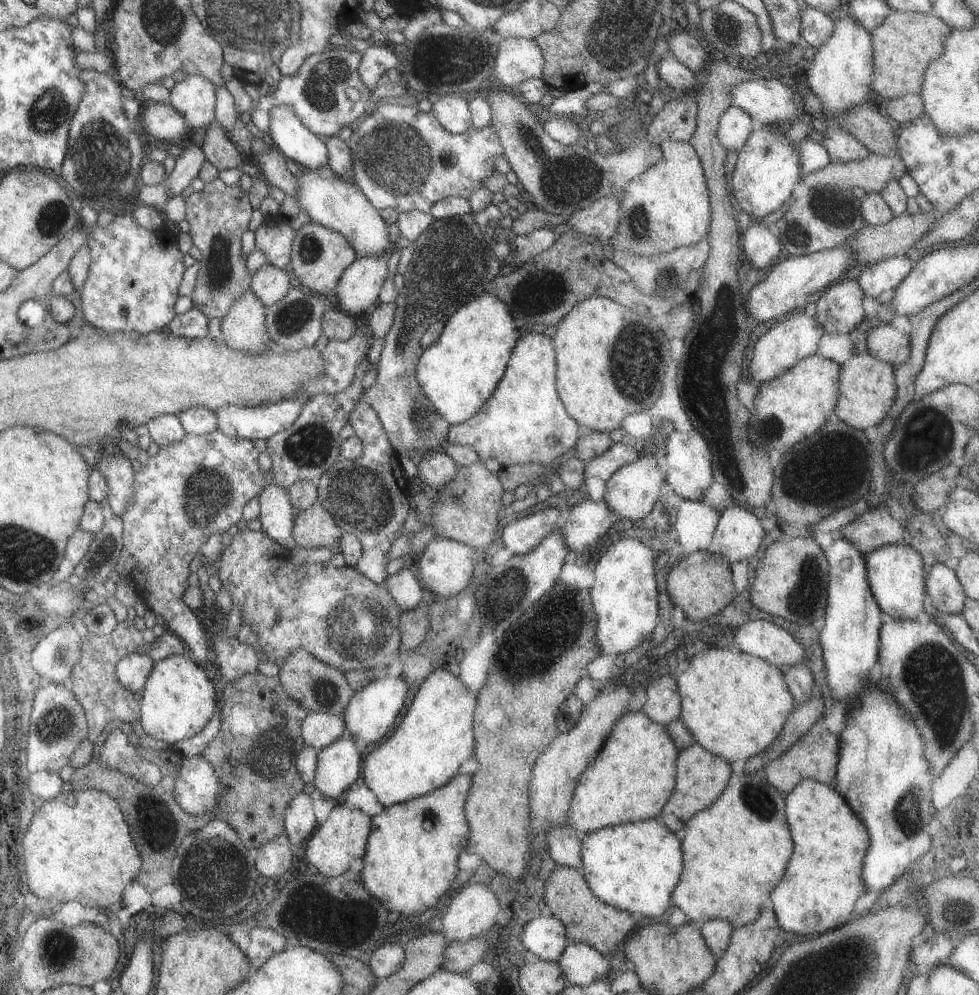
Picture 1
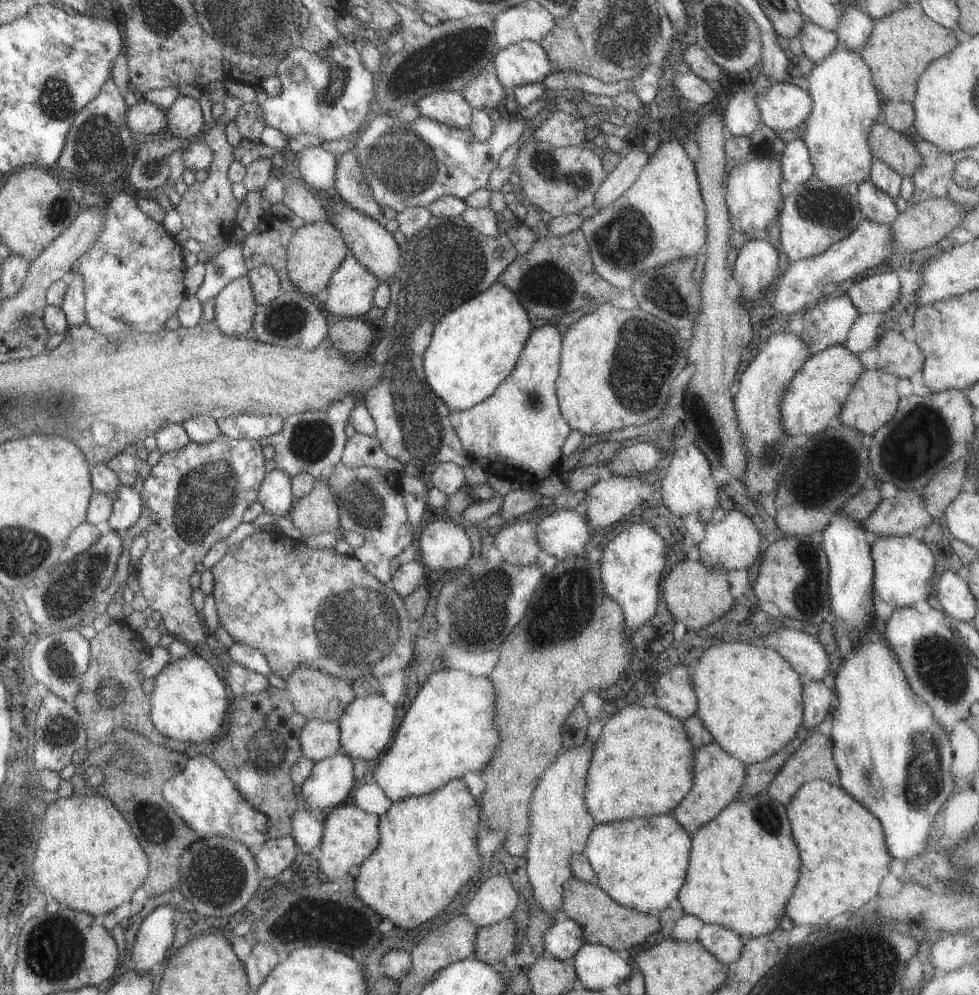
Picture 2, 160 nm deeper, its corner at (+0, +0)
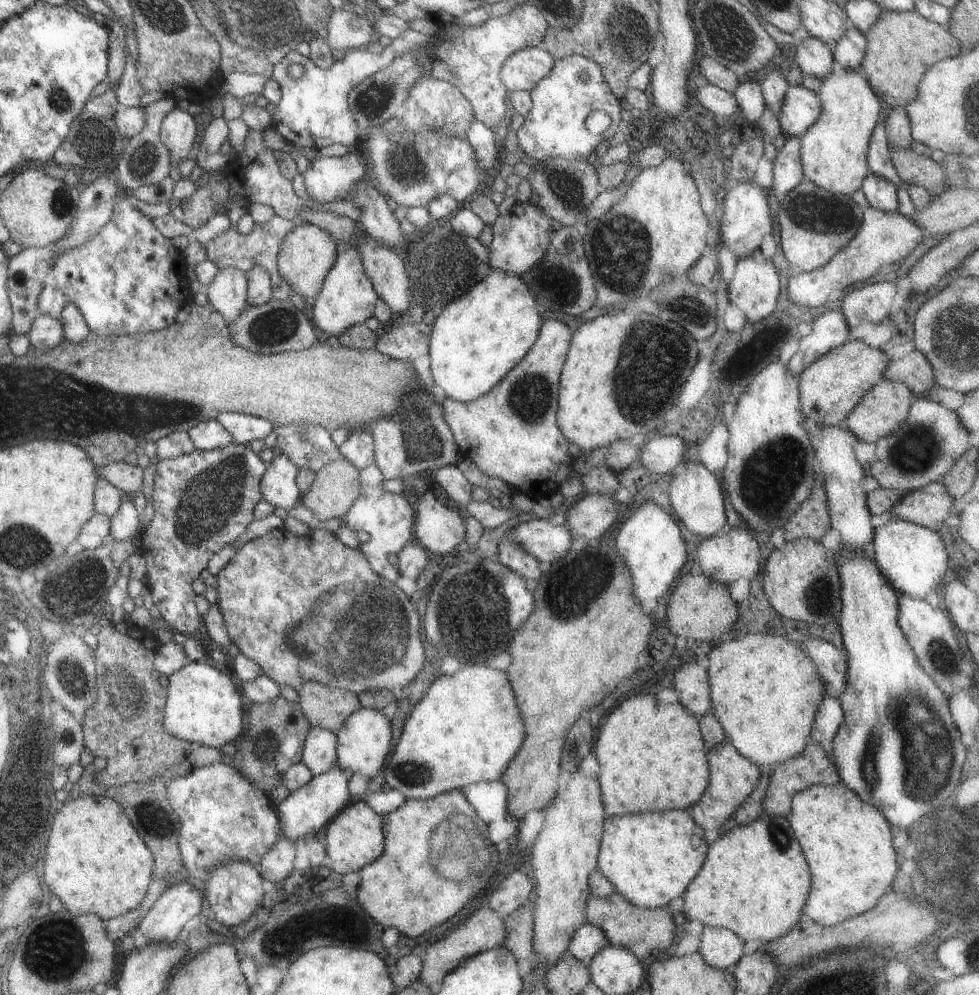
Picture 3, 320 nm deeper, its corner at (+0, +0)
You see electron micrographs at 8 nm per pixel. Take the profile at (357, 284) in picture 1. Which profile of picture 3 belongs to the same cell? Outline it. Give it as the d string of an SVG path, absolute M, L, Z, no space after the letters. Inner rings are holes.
M339 241L337 243L339 245L346 243L350 245L350 248L336 254L311 308L311 318L315 328L333 336L339 336L350 326L365 322L372 316L375 301L378 299L373 285L363 270L356 248L351 245L351 242Z

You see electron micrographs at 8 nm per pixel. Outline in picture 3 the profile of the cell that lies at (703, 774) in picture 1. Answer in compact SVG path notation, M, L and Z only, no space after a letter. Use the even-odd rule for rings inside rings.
M711 712L699 717L698 725L701 736L703 736L703 742L707 744L705 748L707 748L708 783L699 800L686 808L686 811L699 828L715 830L735 812L735 809L746 799L752 788L755 788L761 772L756 764L741 756L731 744L725 742L723 729Z

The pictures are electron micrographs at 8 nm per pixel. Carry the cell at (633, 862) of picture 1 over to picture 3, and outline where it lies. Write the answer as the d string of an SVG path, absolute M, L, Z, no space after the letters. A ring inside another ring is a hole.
M681 809L606 817L596 869L628 903L646 909L667 907L669 900L680 896L701 868L708 849L703 831Z

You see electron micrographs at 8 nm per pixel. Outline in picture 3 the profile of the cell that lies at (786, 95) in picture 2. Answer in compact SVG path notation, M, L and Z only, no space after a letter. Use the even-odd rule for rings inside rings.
M800 84L788 86L782 99L776 114L780 130L786 137L800 137L819 116L819 97Z

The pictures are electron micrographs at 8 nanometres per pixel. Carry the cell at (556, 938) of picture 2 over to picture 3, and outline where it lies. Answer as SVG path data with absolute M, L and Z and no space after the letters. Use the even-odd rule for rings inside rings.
M585 922L574 930L573 936L568 940L566 953L578 961L587 962L607 944L604 932L594 924Z

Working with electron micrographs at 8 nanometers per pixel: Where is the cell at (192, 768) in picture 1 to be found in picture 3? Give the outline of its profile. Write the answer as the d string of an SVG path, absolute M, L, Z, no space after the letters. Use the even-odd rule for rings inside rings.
M226 761L192 768L185 776L175 777L165 787L165 798L179 819L178 849L180 861L188 874L209 871L224 861L245 861L257 867L261 857L281 836L275 804L269 795L259 792Z

